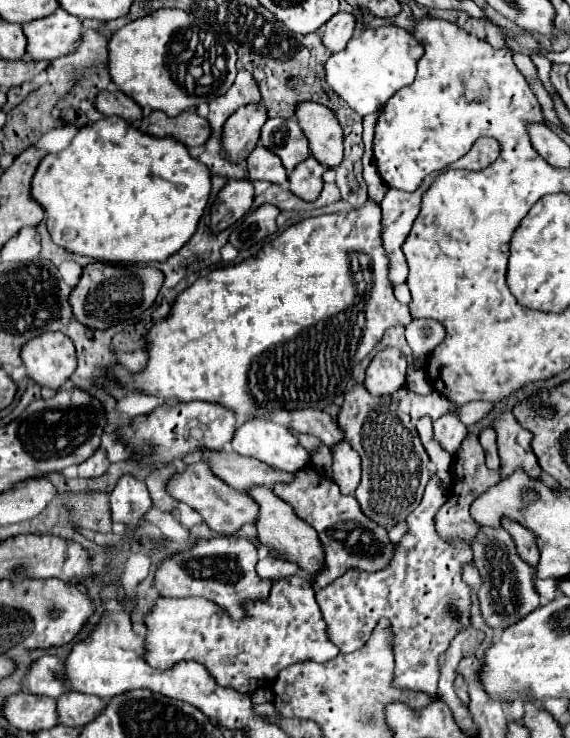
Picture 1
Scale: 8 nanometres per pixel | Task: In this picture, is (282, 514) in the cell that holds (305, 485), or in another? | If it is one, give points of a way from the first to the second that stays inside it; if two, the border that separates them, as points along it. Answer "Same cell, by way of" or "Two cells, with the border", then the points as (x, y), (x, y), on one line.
Two cells, with the border (273, 490), (273, 493), (279, 499), (291, 505), (297, 517), (300, 517), (306, 524), (311, 525), (317, 531), (318, 540), (321, 541), (323, 551)

